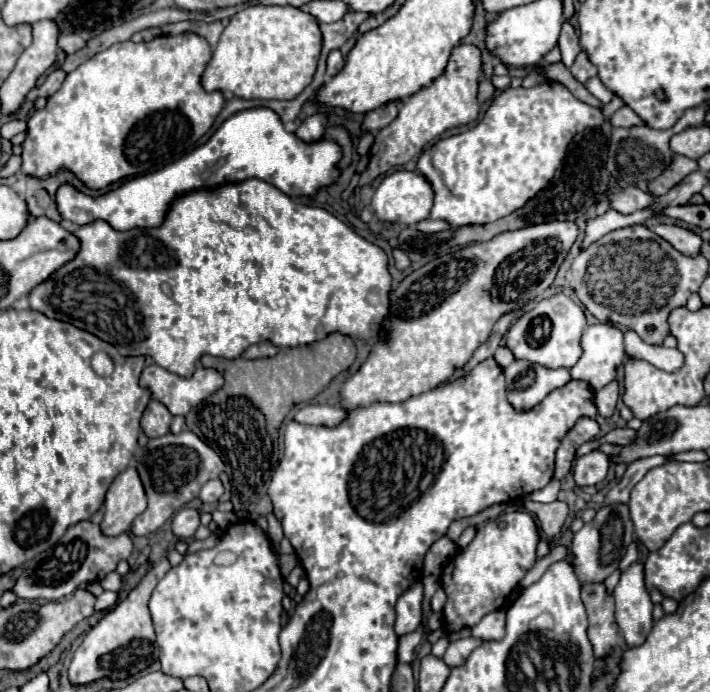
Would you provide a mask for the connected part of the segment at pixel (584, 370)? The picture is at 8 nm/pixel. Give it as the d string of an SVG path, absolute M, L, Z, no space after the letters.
M610 323L588 325L582 335L582 357L570 369L576 381L584 381L592 391L616 379L616 369L624 361L624 333Z

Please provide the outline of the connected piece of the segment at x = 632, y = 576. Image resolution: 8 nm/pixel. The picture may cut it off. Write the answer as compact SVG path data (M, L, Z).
M634 561L614 587L616 623L624 633L626 645L642 645L648 637L652 621L652 601L644 585L644 563Z

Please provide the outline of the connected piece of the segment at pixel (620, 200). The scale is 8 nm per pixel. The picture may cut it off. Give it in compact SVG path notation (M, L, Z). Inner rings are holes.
M616 187L608 191L608 199L610 199L610 207L620 213L634 213L652 203L652 195L640 191L638 187L626 187L626 189Z

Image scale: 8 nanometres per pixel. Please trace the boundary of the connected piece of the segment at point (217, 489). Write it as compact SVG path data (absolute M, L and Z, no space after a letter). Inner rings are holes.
M212 479L212 481L208 481L208 483L202 487L200 499L202 499L204 503L216 503L222 493L224 493L224 487L222 487L220 479Z

